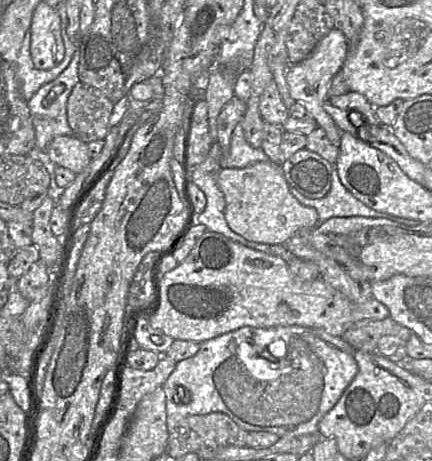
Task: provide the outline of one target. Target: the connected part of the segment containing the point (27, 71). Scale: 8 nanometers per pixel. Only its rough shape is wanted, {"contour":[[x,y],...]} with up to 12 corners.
{"contour":[[62,32],[66,54],[52,69],[36,69],[26,33],[17,57],[16,74],[28,101],[44,84],[56,79],[77,51]]}

